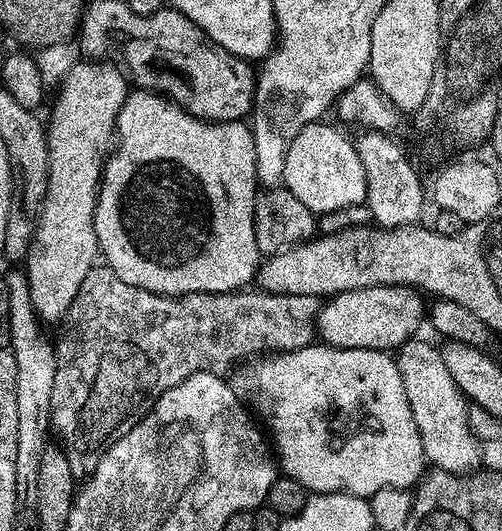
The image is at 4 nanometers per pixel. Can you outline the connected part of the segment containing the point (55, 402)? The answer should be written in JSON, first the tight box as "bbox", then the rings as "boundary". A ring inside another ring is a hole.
{"bbox":[49,267,319,473],"boundary":[[[94,267],[94,269],[92,269],[92,270],[91,270],[91,271],[90,271],[90,272],[89,272],[89,274],[88,274],[88,275],[87,275],[87,279],[83,279],[83,283],[82,283],[82,284],[81,284],[81,286],[80,286],[80,287],[79,287],[79,295],[75,295],[75,299],[74,299],[74,300],[73,300],[73,302],[72,302],[72,303],[71,303],[71,307],[70,307],[70,308],[69,308],[69,312],[68,312],[68,313],[66,313],[66,314],[65,314],[65,316],[64,316],[64,318],[63,318],[63,326],[64,326],[64,325],[65,325],[65,330],[63,330],[63,331],[62,331],[62,333],[61,333],[61,338],[59,338],[59,339],[58,339],[58,341],[55,341],[55,352],[56,352],[56,355],[57,355],[57,366],[56,366],[56,367],[55,367],[55,387],[51,387],[51,407],[50,407],[50,408],[49,408],[49,419],[50,419],[50,422],[51,422],[51,429],[52,429],[52,432],[53,432],[53,433],[54,433],[54,434],[55,434],[55,437],[58,437],[58,439],[57,439],[57,438],[56,438],[56,440],[57,440],[57,441],[58,441],[58,442],[59,442],[59,445],[60,445],[60,448],[62,448],[62,449],[64,449],[64,450],[65,450],[65,454],[66,454],[66,455],[67,455],[67,463],[69,463],[69,464],[70,464],[70,465],[71,465],[71,471],[72,471],[72,472],[73,472],[73,473],[74,473],[74,472],[75,472],[75,470],[77,470],[77,469],[81,469],[81,467],[85,467],[85,465],[89,465],[89,463],[93,463],[93,461],[95,461],[95,457],[87,457],[87,455],[89,455],[89,453],[91,453],[91,451],[93,451],[93,443],[97,443],[97,442],[100,442],[100,441],[101,441],[101,440],[102,440],[102,439],[104,439],[104,440],[105,440],[105,441],[106,441],[106,442],[109,442],[109,443],[112,443],[112,442],[115,442],[115,441],[118,441],[118,440],[119,440],[119,435],[124,435],[124,434],[125,434],[125,431],[126,431],[126,429],[130,429],[130,428],[131,428],[131,427],[135,427],[135,426],[136,426],[136,425],[137,425],[137,424],[138,424],[138,423],[139,423],[139,422],[141,422],[141,420],[143,420],[143,418],[145,418],[145,417],[146,417],[146,415],[148,415],[148,414],[149,414],[149,412],[151,412],[151,410],[153,410],[153,408],[154,408],[154,407],[155,407],[155,403],[156,403],[156,402],[157,402],[157,400],[158,400],[158,399],[160,399],[160,398],[161,398],[161,396],[162,396],[162,395],[163,395],[163,391],[167,391],[167,390],[168,390],[168,389],[170,389],[170,388],[171,388],[171,387],[175,387],[175,386],[176,386],[176,385],[178,385],[178,384],[179,384],[179,383],[183,383],[183,379],[187,379],[187,378],[188,378],[188,377],[190,377],[190,376],[191,376],[191,375],[195,375],[195,374],[196,374],[196,373],[215,373],[215,374],[218,374],[218,375],[225,375],[225,374],[228,374],[228,373],[229,373],[229,372],[227,372],[227,371],[228,371],[228,369],[229,369],[229,368],[231,368],[231,367],[232,367],[232,365],[235,365],[235,366],[234,366],[234,367],[237,367],[237,366],[240,366],[240,365],[241,365],[241,364],[239,364],[239,363],[240,363],[240,361],[245,361],[245,360],[247,360],[247,359],[248,359],[248,357],[253,357],[253,356],[254,356],[254,357],[253,357],[253,358],[256,358],[256,357],[257,357],[257,356],[258,356],[258,355],[272,355],[272,354],[275,354],[275,353],[286,353],[286,352],[287,352],[287,351],[291,351],[291,350],[292,350],[292,349],[301,349],[301,348],[302,348],[302,347],[304,347],[304,346],[305,346],[305,345],[308,345],[308,344],[310,344],[310,342],[312,342],[312,341],[313,341],[313,340],[314,340],[314,337],[315,337],[315,322],[316,322],[316,319],[317,319],[317,313],[318,313],[318,308],[319,308],[319,301],[318,301],[318,298],[315,298],[315,297],[312,297],[312,296],[311,296],[311,295],[287,295],[287,294],[286,294],[286,293],[267,293],[267,292],[264,292],[264,291],[256,291],[256,292],[257,292],[257,293],[249,293],[249,292],[250,292],[250,291],[238,291],[238,292],[236,292],[236,293],[192,293],[192,294],[191,294],[191,295],[187,295],[187,296],[186,296],[186,297],[164,297],[164,296],[163,296],[163,295],[155,295],[155,294],[154,294],[154,293],[152,293],[152,292],[151,292],[151,291],[143,291],[143,287],[131,287],[131,283],[123,283],[123,279],[119,279],[119,278],[118,278],[118,277],[117,277],[117,276],[116,276],[116,275],[115,275],[115,274],[114,274],[114,273],[112,273],[112,272],[111,272],[111,270],[109,270],[109,269],[108,269],[108,267]],[[80,437],[90,437],[90,438],[89,438],[89,439],[88,439],[88,440],[89,440],[89,441],[90,441],[90,442],[93,442],[93,443],[83,443],[83,444],[82,444],[82,445],[73,445],[73,441],[77,441],[77,440],[79,440],[79,439],[80,439]]]}

